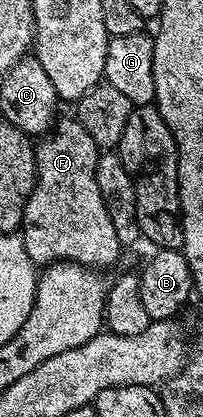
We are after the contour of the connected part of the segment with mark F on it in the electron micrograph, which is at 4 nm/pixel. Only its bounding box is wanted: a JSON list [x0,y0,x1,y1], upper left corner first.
[22,118,122,270]

